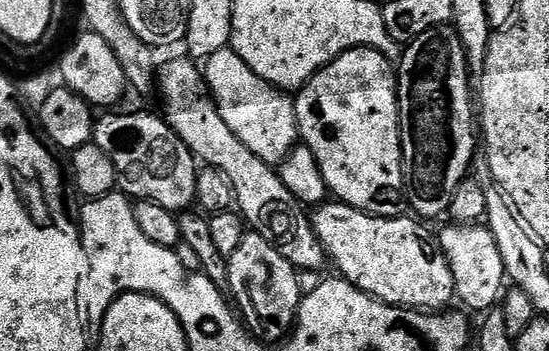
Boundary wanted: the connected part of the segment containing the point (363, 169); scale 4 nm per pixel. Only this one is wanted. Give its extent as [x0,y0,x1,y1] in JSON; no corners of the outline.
[295,48,407,216]

